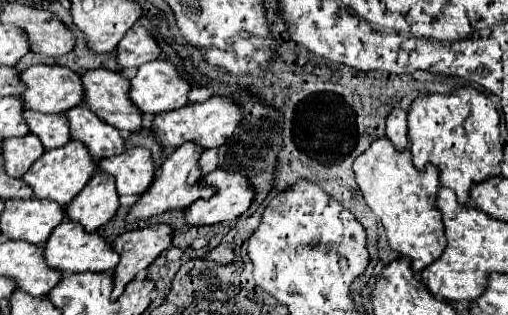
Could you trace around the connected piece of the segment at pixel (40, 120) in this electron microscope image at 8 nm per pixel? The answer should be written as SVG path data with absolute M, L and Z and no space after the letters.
M25 110L27 126L33 134L39 136L45 150L65 146L69 138L69 122L65 122L65 114L41 114L35 110Z

